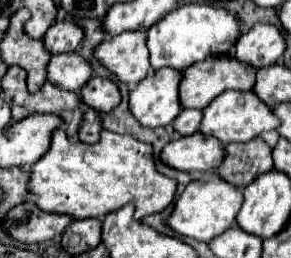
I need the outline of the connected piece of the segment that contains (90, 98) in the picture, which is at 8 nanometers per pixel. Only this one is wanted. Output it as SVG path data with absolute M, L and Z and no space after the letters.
M91 78L79 92L79 98L85 106L105 114L111 112L119 100L121 100L121 92L117 88L115 82L107 80L107 78Z

